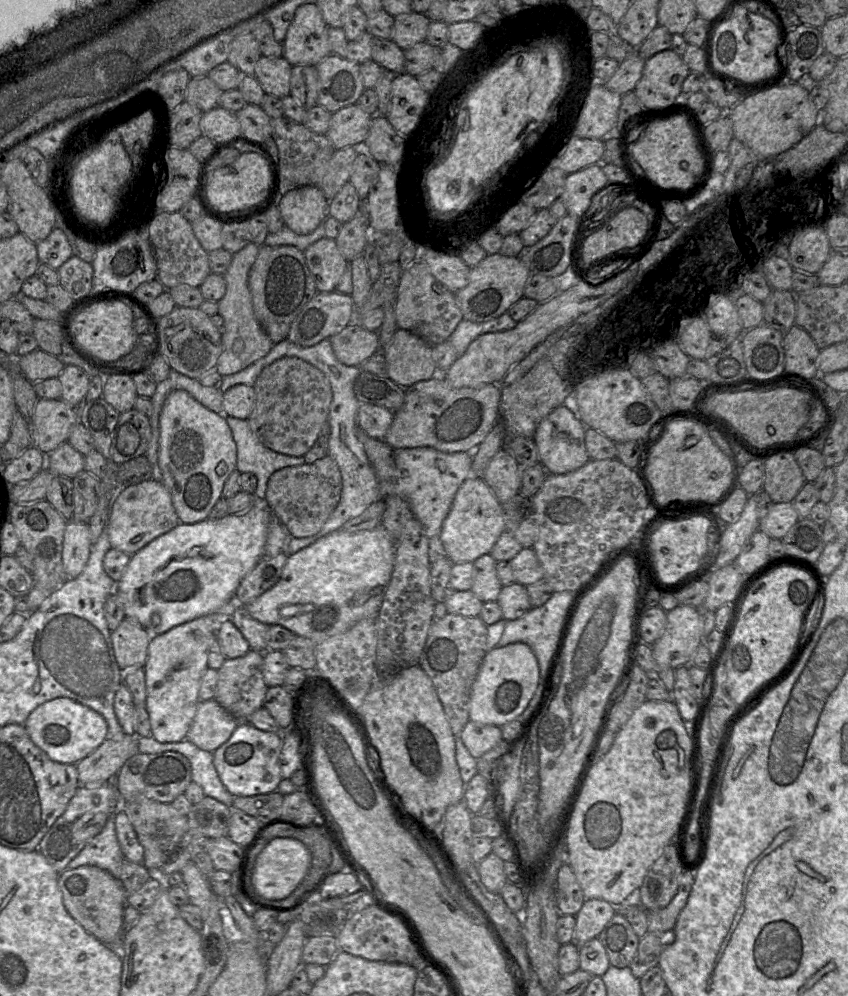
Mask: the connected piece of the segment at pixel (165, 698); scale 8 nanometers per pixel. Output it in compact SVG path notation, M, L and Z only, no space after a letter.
M235 596L217 611L201 616L184 624L178 625L166 633L153 636L148 647L147 660L144 666L146 682L145 707L149 715L152 737L159 742L179 742L187 738L187 733L196 715L199 699L199 689L202 677L208 668L208 648L210 639L214 639L220 624L231 619L235 609L241 605Z

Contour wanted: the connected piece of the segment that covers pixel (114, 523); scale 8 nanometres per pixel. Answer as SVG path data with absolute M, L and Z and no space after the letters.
M149 479L122 488L115 497L107 522L109 542L112 548L133 555L179 523L170 493L164 484Z

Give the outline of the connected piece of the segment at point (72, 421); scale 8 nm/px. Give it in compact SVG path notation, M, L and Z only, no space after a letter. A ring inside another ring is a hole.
M38 399L32 420L33 445L43 454L50 454L67 442L71 429L79 421L77 409L60 399Z

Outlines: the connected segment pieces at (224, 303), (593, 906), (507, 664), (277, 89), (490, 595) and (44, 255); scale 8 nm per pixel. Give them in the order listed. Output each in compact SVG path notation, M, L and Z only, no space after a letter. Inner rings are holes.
M249 243L237 253L233 254L232 261L223 277L226 282L226 293L218 303L218 314L224 319L224 333L222 334L222 350L216 363L216 370L222 376L235 374L266 356L273 346L273 342L263 330L255 317L248 276L254 264L260 246Z
M600 899L585 900L582 908L576 914L574 943L578 946L597 938L606 924L617 913L617 908Z
M515 642L489 650L472 685L469 702L470 721L498 727L511 722L528 706L539 679L538 661L529 645Z
M261 56L254 77L265 94L284 98L290 95L292 65L284 57Z
M485 554L473 563L475 567L475 578L471 591L483 603L497 601L503 587L496 573L497 561L490 554Z
M55 227L49 236L36 244L40 264L58 270L69 258L72 257L72 249L65 233Z

